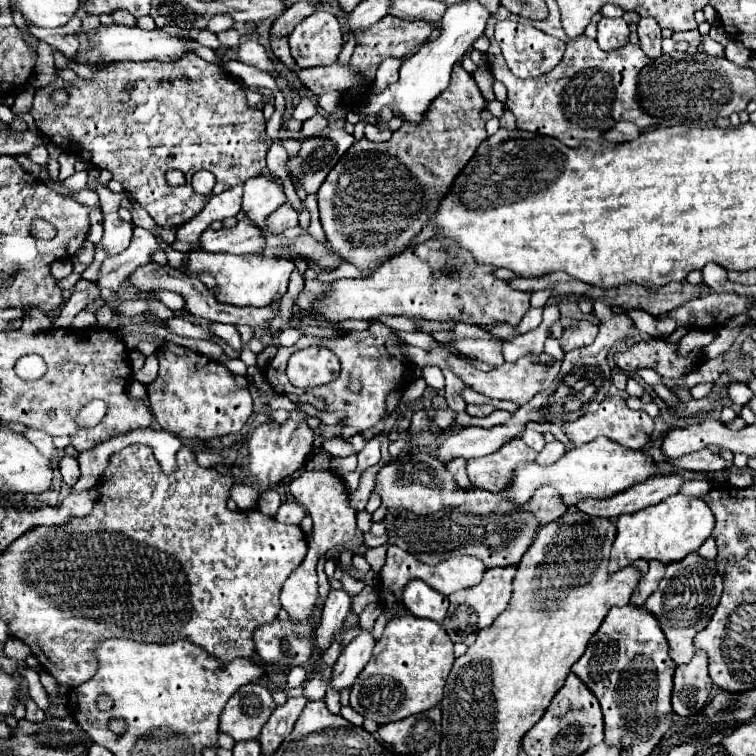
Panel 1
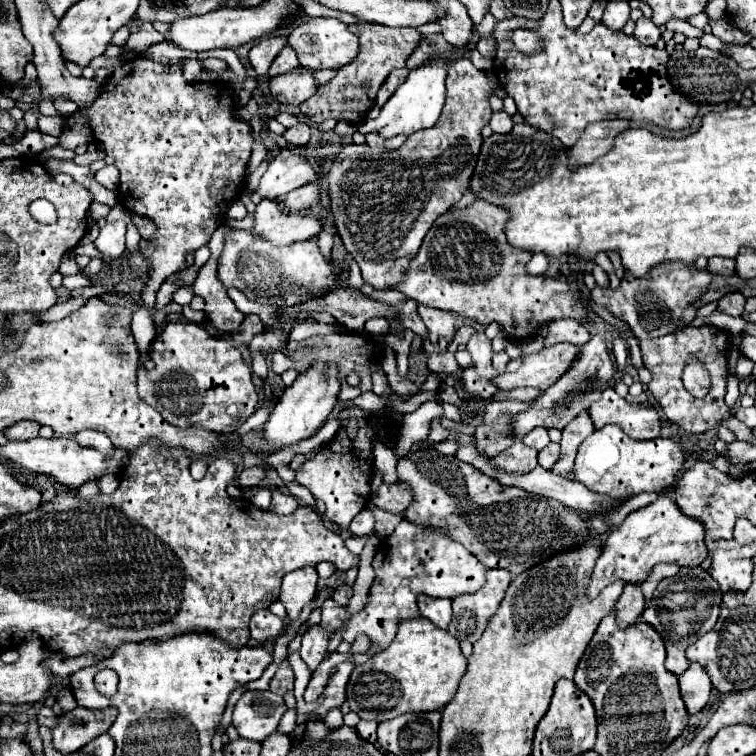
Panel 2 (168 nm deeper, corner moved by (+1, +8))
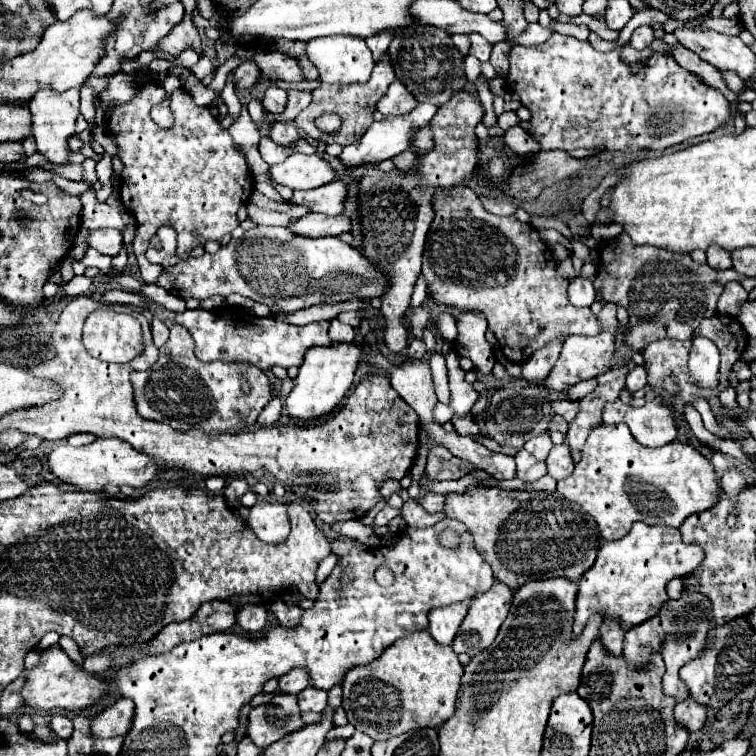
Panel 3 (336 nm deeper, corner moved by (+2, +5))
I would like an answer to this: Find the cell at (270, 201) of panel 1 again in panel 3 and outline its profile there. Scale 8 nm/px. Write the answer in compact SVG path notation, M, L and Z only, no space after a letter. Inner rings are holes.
M294 152L284 162L270 166L270 174L278 184L292 190L312 190L336 178L334 168L322 156L308 156L300 152Z

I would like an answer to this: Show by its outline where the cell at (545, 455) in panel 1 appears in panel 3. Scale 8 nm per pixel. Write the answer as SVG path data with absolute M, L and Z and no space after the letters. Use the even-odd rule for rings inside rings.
M560 444L552 450L552 454L546 460L548 464L548 474L556 480L564 480L572 474L574 470L574 460L570 456L570 448L566 444Z

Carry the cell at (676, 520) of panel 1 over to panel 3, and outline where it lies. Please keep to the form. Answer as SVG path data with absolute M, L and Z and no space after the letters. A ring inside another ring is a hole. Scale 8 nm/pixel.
M636 522L632 530L616 540L604 542L594 566L578 580L574 628L584 628L592 614L616 618L622 630L630 630L656 616L668 600L666 584L672 578L690 574L704 560L700 546L686 546L678 530L668 526L646 526Z

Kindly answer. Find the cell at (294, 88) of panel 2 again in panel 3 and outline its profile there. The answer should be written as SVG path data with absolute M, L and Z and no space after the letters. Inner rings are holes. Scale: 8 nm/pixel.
M270 86L270 88L264 92L262 106L264 106L266 112L270 112L270 114L280 114L280 112L286 108L286 90L276 88L276 86Z

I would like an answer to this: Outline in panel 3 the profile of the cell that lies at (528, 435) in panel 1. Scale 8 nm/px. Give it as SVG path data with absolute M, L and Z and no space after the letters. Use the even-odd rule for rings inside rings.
M548 432L546 434L540 434L540 436L534 436L534 438L530 438L524 444L524 450L528 450L530 454L534 454L538 460L546 460L552 448L554 448L554 444L552 444Z

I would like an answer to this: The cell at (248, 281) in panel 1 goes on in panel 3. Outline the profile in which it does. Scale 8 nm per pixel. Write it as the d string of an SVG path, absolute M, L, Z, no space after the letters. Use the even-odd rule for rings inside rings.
M256 226L248 232L244 232L242 238L232 238L226 246L222 246L216 254L204 252L198 258L181 260L176 266L168 266L162 270L162 274L154 282L156 286L162 286L170 294L178 298L210 298L214 294L228 296L228 294L242 294L246 298L252 298L254 302L262 302L268 308L274 304L280 306L284 312L296 312L300 308L308 308L314 304L334 304L344 302L350 298L382 298L388 290L388 278L368 260L360 248L354 248L340 238L306 238L296 236L290 228L282 226Z

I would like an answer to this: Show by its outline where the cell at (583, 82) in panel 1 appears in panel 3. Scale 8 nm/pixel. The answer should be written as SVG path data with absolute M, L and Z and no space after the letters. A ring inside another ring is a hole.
M558 32L538 46L512 46L506 82L532 112L530 134L540 142L542 150L564 150L574 158L584 158L594 150L664 150L688 138L714 132L732 118L722 92L706 86L700 78L678 66L672 56L656 52L640 74L628 74L628 64L620 62L620 50L622 48L602 54L594 50L590 42L580 42Z

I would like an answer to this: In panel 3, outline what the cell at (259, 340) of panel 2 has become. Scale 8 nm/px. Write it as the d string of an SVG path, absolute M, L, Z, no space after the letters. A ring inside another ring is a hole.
M222 308L222 310L184 310L176 314L176 322L182 324L196 342L196 356L200 362L244 362L256 366L260 370L270 370L274 366L290 368L300 366L308 348L312 346L328 346L328 320L312 322L306 326L294 326L272 316L258 318L246 310Z

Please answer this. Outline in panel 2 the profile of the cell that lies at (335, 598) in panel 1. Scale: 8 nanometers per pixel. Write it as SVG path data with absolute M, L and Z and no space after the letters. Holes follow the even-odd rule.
M321 623L311 625L309 631L305 631L301 641L301 659L307 663L311 671L315 671L317 665L325 659L327 643L329 643L329 635Z

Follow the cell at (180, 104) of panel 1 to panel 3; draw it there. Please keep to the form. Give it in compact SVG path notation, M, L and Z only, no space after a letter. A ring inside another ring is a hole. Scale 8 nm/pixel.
M146 82L128 104L114 108L106 130L118 142L116 156L124 164L120 196L122 204L138 220L138 232L132 246L146 284L152 284L162 272L162 266L150 264L144 256L150 238L160 226L176 230L176 256L180 260L188 260L190 252L198 244L204 244L210 238L218 240L240 224L236 212L250 200L254 190L246 158L236 150L232 136L216 118L212 118L210 110L196 106L192 96L182 88L166 94L156 82ZM164 98L170 100L170 108L176 118L176 124L166 130L158 128L150 118L150 108L160 104ZM194 230L198 230L200 238L192 234Z

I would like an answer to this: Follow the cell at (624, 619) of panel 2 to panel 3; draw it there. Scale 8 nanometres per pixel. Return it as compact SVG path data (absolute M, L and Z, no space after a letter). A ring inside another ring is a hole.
M604 620L600 626L600 642L604 646L604 650L612 656L620 656L622 654L622 640L624 640L624 630L620 630L620 624L616 620Z

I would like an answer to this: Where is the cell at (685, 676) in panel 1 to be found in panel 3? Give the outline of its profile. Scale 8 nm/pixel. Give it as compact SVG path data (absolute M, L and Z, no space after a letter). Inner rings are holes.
M688 698L688 702L676 704L674 718L688 732L698 732L704 726L704 720L706 720L706 708L702 708L700 704L692 702L692 698Z

